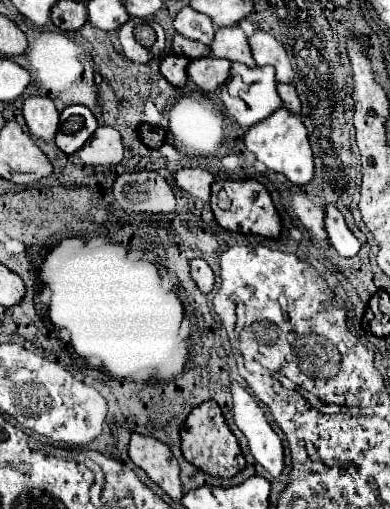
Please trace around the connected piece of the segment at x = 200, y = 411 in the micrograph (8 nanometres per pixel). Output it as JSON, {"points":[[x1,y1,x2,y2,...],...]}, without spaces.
{"points":[[215,401,201,403,187,417,185,427,181,429,181,453,191,465,213,477,233,477,245,467,245,457,241,455,239,443,235,435,229,431,223,413]]}

